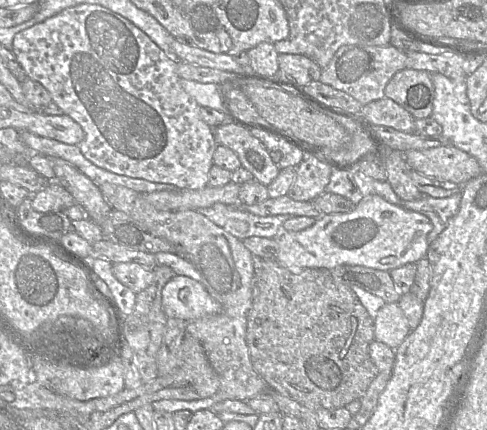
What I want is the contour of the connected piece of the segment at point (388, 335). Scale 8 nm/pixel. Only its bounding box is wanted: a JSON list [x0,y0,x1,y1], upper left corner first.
[374,303,411,350]

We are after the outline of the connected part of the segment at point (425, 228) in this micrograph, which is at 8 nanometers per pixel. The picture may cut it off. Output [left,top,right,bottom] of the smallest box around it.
[274,195,432,271]

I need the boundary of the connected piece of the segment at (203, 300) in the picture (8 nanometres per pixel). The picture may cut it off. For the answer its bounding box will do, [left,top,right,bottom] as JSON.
[162,275,221,322]

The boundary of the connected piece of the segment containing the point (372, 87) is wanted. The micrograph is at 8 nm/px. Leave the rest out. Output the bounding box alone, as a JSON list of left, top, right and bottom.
[319,44,406,106]

